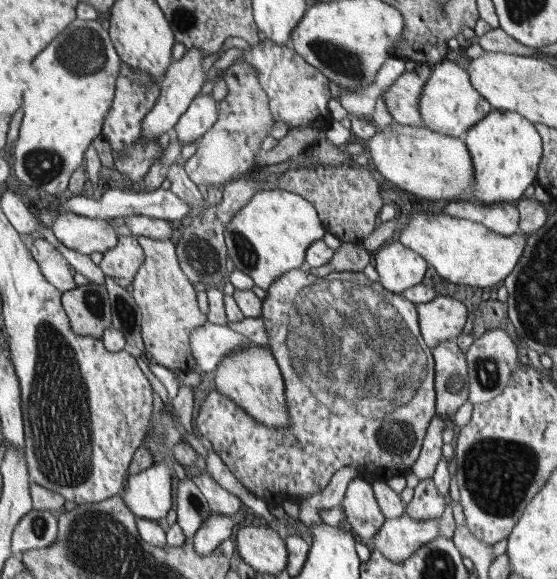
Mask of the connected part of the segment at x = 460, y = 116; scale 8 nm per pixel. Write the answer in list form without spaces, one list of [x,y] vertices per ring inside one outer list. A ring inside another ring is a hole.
[[[444,60],[435,65],[419,98],[420,114],[425,127],[459,138],[490,113],[492,105],[475,91],[475,87],[469,83],[469,76],[468,71],[455,62]]]

